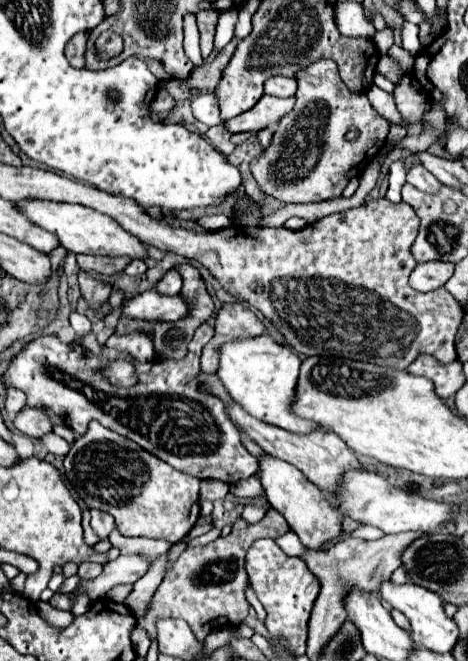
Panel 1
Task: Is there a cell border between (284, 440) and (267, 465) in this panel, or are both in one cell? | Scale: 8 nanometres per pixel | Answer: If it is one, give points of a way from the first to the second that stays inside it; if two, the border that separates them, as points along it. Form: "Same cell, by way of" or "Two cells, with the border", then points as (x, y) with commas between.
Two cells, with the border (266, 453), (298, 467), (308, 478), (308, 481), (314, 483), (316, 487), (319, 487), (330, 497)

